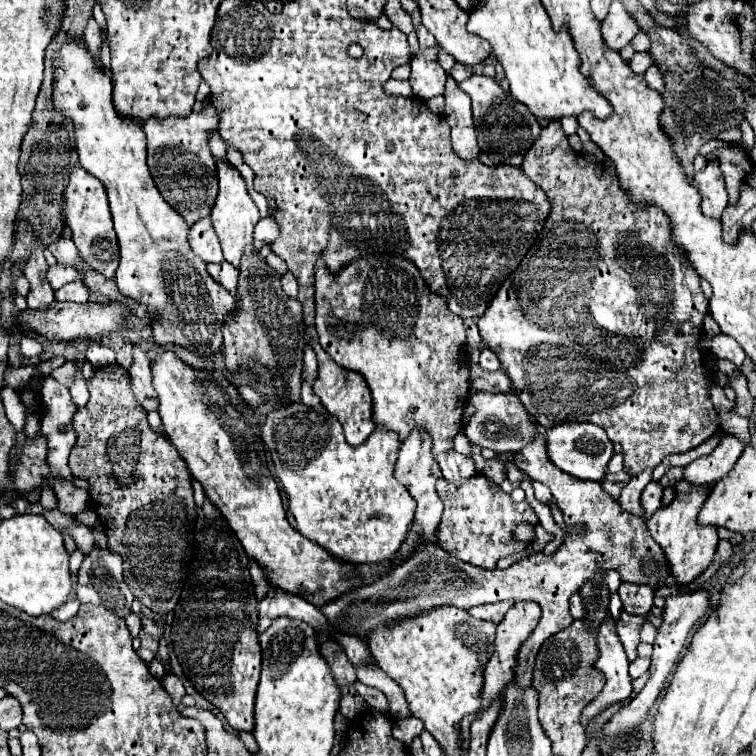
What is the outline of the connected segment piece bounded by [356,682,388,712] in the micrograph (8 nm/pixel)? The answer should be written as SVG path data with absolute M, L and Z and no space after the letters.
M356 682L356 690L358 690L358 694L368 702L368 706L380 708L382 712L388 710L388 700L386 700L386 696L384 696L380 690L370 688L370 686L364 686L362 682Z

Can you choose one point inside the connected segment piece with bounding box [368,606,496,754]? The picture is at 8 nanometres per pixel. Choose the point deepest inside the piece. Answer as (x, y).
(437, 659)

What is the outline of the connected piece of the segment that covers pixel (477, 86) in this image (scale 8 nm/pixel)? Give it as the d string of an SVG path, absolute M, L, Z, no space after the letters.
M472 74L468 80L460 82L460 88L472 98L474 128L480 150L492 154L496 162L520 166L524 154L530 150L530 146L540 134L540 126L534 114L522 102L514 100L514 96L502 90L494 78L488 78L484 74Z

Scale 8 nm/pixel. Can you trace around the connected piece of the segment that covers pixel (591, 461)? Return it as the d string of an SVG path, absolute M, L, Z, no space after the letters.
M566 422L550 428L546 432L546 448L548 458L556 468L568 472L570 476L596 482L600 482L606 476L606 464L614 456L614 448L608 434L600 426L590 422Z

